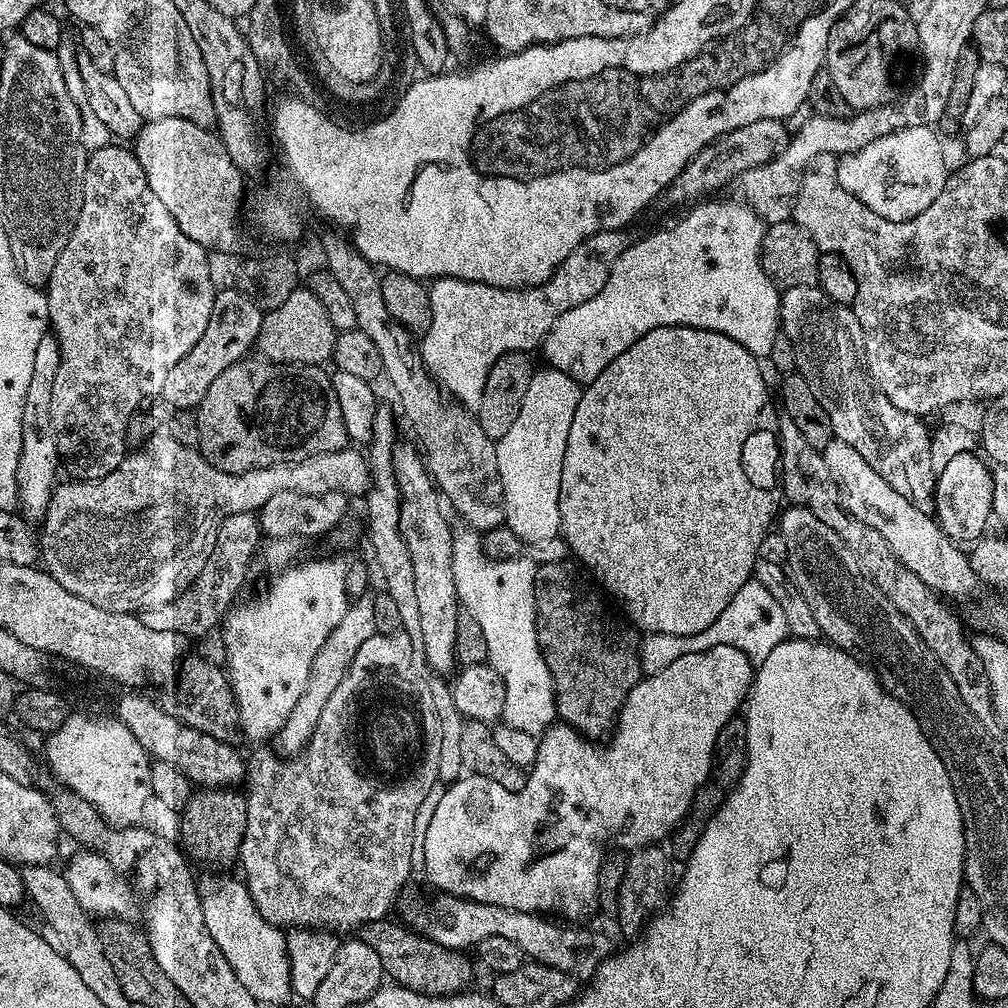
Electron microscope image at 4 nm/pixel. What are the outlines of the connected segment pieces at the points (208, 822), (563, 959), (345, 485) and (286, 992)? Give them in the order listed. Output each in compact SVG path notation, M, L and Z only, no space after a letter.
M200 788L184 803L180 832L184 835L183 851L204 864L228 864L240 855L240 843L246 830L247 799L232 788Z
M436 894L427 908L422 897L403 896L399 897L399 919L413 932L418 932L447 948L469 950L468 948L475 949L486 938L510 938L510 942L515 942L529 961L557 968L580 982L591 980L592 975L600 969L601 962L614 952L612 940L606 933L584 928L588 926L569 926L564 922L555 924L552 921L555 919L544 914L474 902L464 899L463 896L447 894Z
M152 434L143 441L144 444L137 452L129 451L124 457L124 461L110 474L106 474L97 480L72 480L63 484L57 483L52 489L52 497L48 503L48 509L42 521L44 529L38 532L39 555L42 557L42 564L46 571L70 594L78 598L86 598L86 602L94 602L94 606L102 606L102 610L107 612L131 612L139 614L150 608L157 608L163 604L168 604L175 600L184 589L190 587L198 578L202 566L206 566L206 558L214 550L216 532L222 526L222 522L230 514L242 514L243 512L256 512L274 494L283 492L305 492L307 496L317 496L323 492L343 492L349 498L355 496L363 497L367 493L371 482L372 472L368 469L368 457L363 451L349 446L341 452L320 452L316 456L308 456L304 460L296 460L293 464L275 464L269 468L252 468L248 472L223 472L218 470L195 447L183 444L180 440L175 440L172 436L156 436Z
M224 884L213 892L203 893L200 909L206 930L210 938L214 938L218 950L222 950L226 962L230 962L230 970L234 970L238 982L242 982L242 986L246 986L246 990L254 994L260 1005L284 1004L294 996L290 974L286 974L278 944L266 928L266 917L261 912L252 916L248 889L236 884Z

